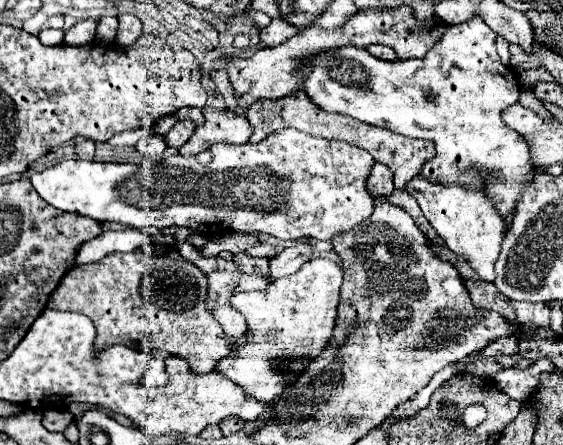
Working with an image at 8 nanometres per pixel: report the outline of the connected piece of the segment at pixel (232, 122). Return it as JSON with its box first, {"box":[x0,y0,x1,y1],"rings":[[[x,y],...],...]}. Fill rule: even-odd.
{"box":[178,108,252,156],"rings":[[[204,108],[206,122],[198,126],[192,138],[178,150],[182,156],[192,156],[198,152],[208,150],[212,144],[226,142],[226,144],[246,144],[252,126],[244,116],[232,116],[232,110],[214,110]]]}

